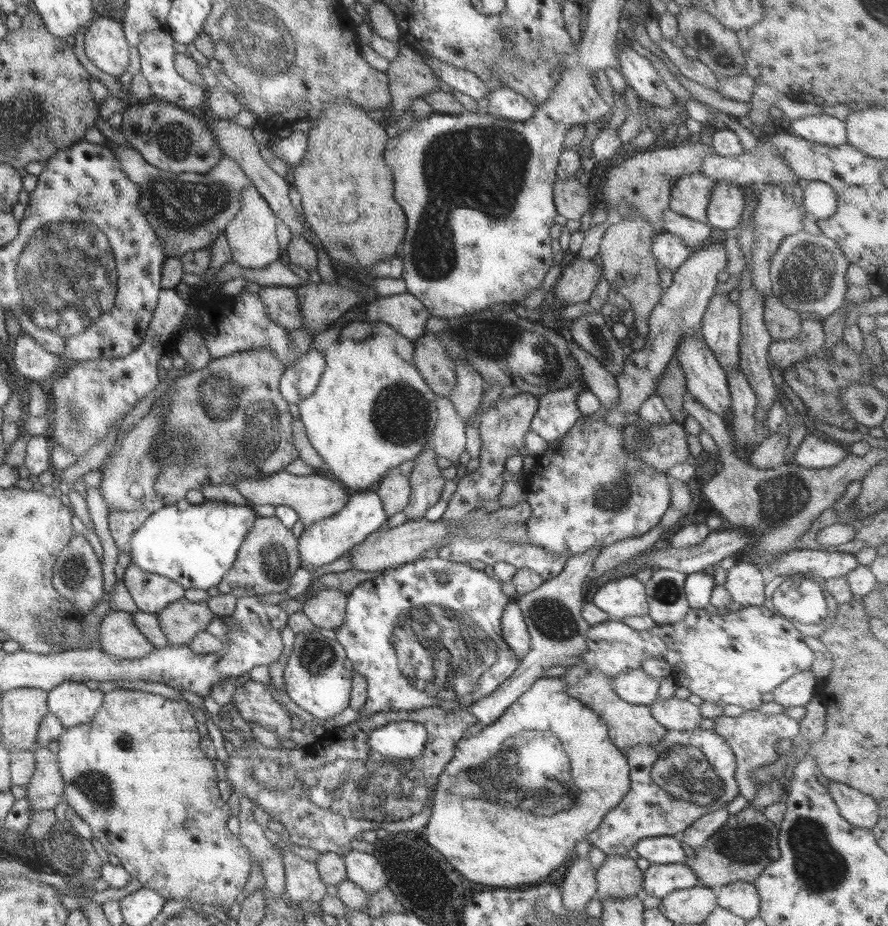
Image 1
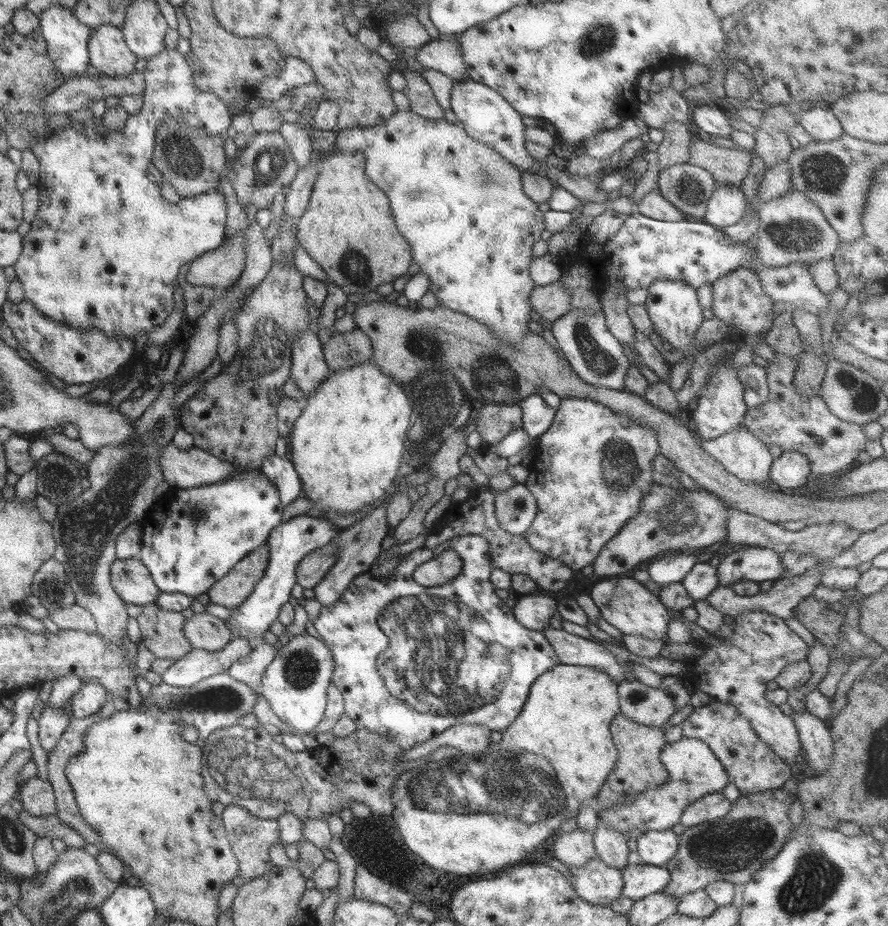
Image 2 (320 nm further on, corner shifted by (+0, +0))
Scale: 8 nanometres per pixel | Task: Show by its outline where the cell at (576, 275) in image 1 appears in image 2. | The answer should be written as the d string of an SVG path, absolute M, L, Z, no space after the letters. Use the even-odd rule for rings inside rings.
M559 280L547 285L536 285L529 301L531 308L540 314L545 323L553 323L571 310L570 293Z

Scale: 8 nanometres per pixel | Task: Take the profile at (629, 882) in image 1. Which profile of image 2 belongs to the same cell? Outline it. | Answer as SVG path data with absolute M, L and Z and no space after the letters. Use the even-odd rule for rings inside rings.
M599 821L593 832L593 846L597 857L608 866L624 870L629 866L632 844L614 827Z

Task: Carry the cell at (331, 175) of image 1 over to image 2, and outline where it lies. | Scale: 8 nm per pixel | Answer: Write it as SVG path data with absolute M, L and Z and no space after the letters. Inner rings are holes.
M331 151L324 154L319 173L311 192L311 197L302 216L297 220L296 239L306 249L306 252L326 272L329 282L339 286L347 294L364 294L376 291L380 284L392 282L408 273L413 256L410 243L396 228L390 204L386 194L374 186L365 173L366 159L363 154L356 152Z

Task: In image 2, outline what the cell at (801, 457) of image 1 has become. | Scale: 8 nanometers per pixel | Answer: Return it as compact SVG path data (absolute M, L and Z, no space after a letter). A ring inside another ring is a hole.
M784 451L772 461L769 478L780 488L798 488L808 482L810 476L809 460L800 452Z

